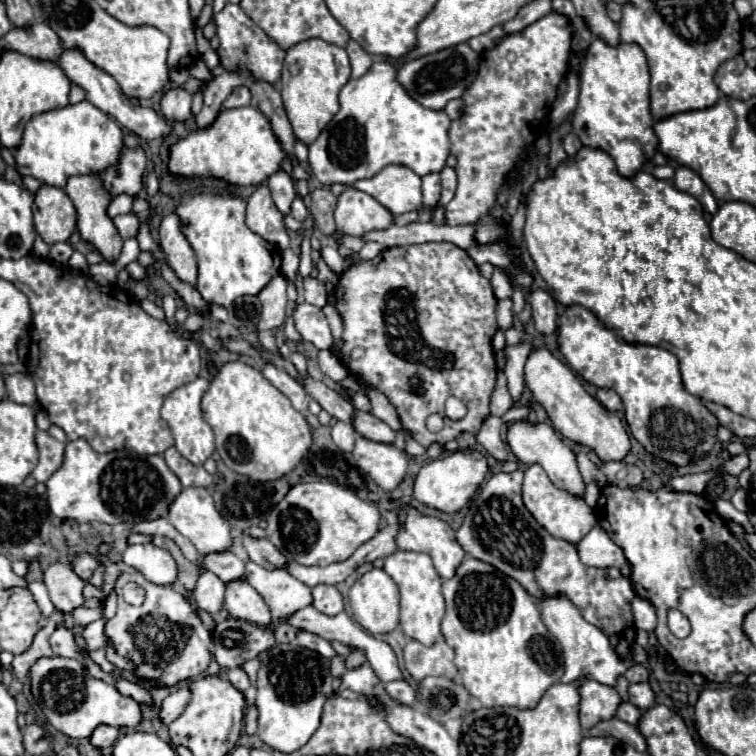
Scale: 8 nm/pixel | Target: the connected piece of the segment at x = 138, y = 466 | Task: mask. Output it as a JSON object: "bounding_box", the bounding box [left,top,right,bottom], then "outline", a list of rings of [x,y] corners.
{"bounding_box":[46,439,182,525],"outline":[[[86,439],[68,441],[66,451],[64,451],[64,463],[46,481],[46,487],[48,487],[48,507],[50,507],[52,515],[56,515],[60,519],[74,519],[78,523],[100,521],[100,523],[108,523],[108,525],[154,521],[154,519],[166,517],[166,513],[170,509],[170,501],[174,501],[174,497],[178,497],[178,493],[182,491],[182,483],[168,469],[162,455],[138,457],[128,451],[98,453],[88,445]]]}

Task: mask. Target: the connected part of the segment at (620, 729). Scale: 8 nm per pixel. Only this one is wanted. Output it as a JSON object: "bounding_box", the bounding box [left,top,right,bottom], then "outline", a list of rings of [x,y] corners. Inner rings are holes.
{"bounding_box":[588,719,646,753],"outline":[[[608,719],[608,721],[600,721],[596,727],[592,727],[588,731],[588,735],[596,735],[596,737],[616,737],[628,745],[632,745],[638,753],[646,753],[646,739],[642,737],[642,733],[638,731],[636,725],[624,723],[620,719]]]}

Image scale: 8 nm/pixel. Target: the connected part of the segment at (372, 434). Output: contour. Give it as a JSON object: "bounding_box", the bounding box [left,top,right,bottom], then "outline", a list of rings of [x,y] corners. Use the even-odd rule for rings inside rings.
{"bounding_box":[352,409,394,443],"outline":[[[354,409],[354,419],[352,419],[352,427],[366,439],[370,441],[380,441],[380,443],[392,443],[394,441],[394,431],[382,423],[378,417],[374,417],[368,411],[360,411]]]}

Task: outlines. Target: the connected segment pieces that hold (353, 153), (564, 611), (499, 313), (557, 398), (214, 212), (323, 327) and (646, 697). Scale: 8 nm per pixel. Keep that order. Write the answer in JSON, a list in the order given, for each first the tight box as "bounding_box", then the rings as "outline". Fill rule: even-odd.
[{"bounding_box":[308,59,452,185],"outline":[[[390,59],[376,61],[372,63],[366,75],[358,79],[350,79],[342,87],[340,111],[334,115],[334,121],[330,121],[326,129],[318,135],[318,139],[308,147],[310,169],[322,185],[334,185],[334,183],[352,185],[358,179],[374,177],[380,169],[392,163],[406,165],[420,177],[428,173],[440,173],[444,169],[446,159],[450,155],[448,129],[452,121],[444,111],[432,111],[432,109],[426,109],[424,105],[418,105],[418,101],[414,101],[406,93],[406,89],[398,83],[396,73],[398,73],[398,67]]]},{"bounding_box":[540,597,628,687],"outline":[[[552,597],[552,599],[540,601],[540,613],[542,613],[542,621],[550,629],[550,633],[560,641],[562,651],[564,651],[564,677],[562,677],[562,683],[574,683],[576,679],[584,677],[584,679],[594,679],[602,685],[616,687],[618,677],[626,673],[628,663],[624,663],[614,653],[614,649],[610,647],[608,637],[598,627],[588,623],[580,615],[580,611],[564,597]]]},{"bounding_box":[496,299,512,331],"outline":[[[510,299],[496,303],[496,319],[498,319],[498,327],[502,331],[512,325],[512,301]]]},{"bounding_box":[524,347,630,461],"outline":[[[546,347],[530,351],[524,369],[524,381],[534,399],[546,409],[554,429],[558,429],[564,437],[594,449],[604,461],[622,459],[630,451],[630,437],[618,415],[602,407],[594,397],[590,397],[578,377],[570,371],[570,367],[554,357]]]},{"bounding_box":[176,193,280,307],"outline":[[[198,193],[176,205],[180,229],[198,257],[196,289],[204,301],[230,307],[234,299],[258,295],[280,273],[280,249],[246,225],[246,201],[230,195]]]},{"bounding_box":[294,303,332,349],"outline":[[[300,303],[294,307],[296,329],[304,341],[310,341],[318,349],[332,349],[332,335],[326,315],[320,307],[310,303]]]},{"bounding_box":[628,683,654,711],"outline":[[[636,683],[636,685],[630,685],[628,689],[628,695],[630,695],[630,703],[640,707],[642,711],[650,709],[654,705],[654,691],[650,689],[648,683]]]}]

